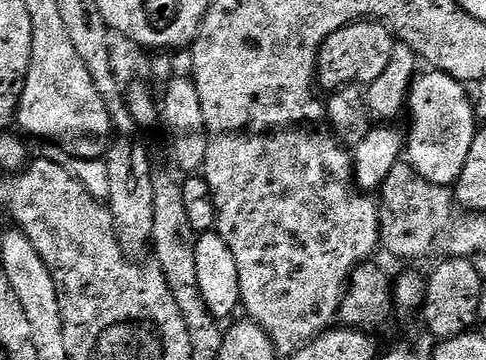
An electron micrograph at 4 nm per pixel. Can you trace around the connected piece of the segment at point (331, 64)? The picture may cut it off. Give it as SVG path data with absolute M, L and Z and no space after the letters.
M362 20L339 28L321 46L315 67L315 81L322 91L332 92L340 86L368 84L380 76L383 68L391 61L391 52L395 45L394 31L383 22Z

